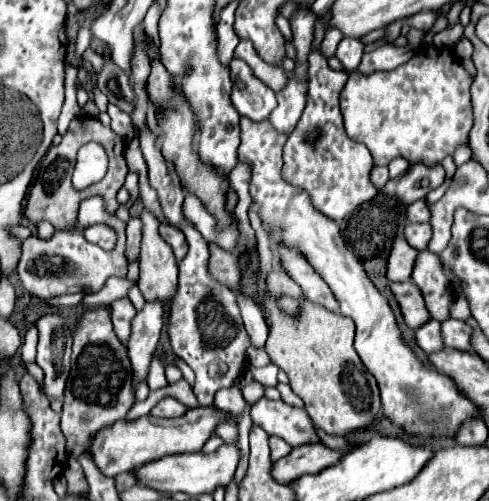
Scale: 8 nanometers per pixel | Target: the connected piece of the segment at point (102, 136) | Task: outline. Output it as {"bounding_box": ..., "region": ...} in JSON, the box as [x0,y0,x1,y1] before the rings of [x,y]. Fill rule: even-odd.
{"bounding_box":[24,116,128,230],"region":[[[78,116],[70,122],[66,134],[62,136],[62,142],[58,146],[50,146],[50,150],[46,152],[46,156],[40,160],[38,168],[36,168],[36,182],[30,188],[28,194],[28,202],[24,208],[24,218],[32,224],[38,224],[42,220],[48,220],[56,230],[74,230],[76,228],[76,212],[82,200],[90,198],[90,196],[102,196],[106,210],[108,212],[116,212],[118,210],[118,200],[116,200],[116,192],[120,190],[120,186],[124,184],[124,178],[128,174],[128,166],[124,160],[124,140],[118,138],[110,126],[104,126],[98,118],[88,118],[88,116]],[[88,142],[96,142],[100,144],[106,154],[108,154],[108,172],[106,176],[98,182],[92,184],[90,188],[78,192],[72,188],[70,178],[72,178],[72,166],[76,162],[76,152],[80,146],[88,144]]]}

